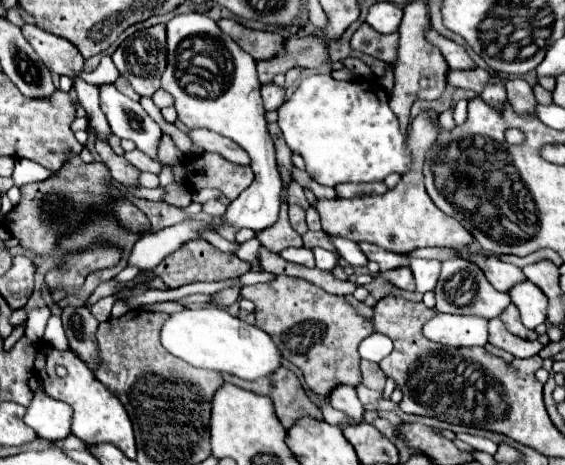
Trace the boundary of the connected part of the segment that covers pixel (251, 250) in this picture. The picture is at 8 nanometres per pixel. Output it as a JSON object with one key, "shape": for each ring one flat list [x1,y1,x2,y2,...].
{"shape":[[256,238,240,244,240,248,236,250,236,256,244,262,248,262,252,266,254,272,262,272,262,266,260,266,260,258,258,258,258,250,260,250,260,242,256,242]]}

